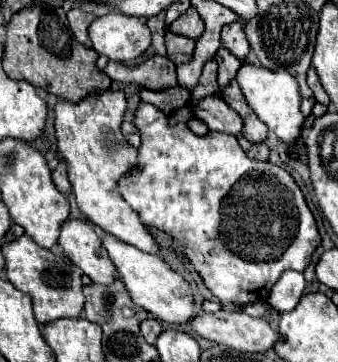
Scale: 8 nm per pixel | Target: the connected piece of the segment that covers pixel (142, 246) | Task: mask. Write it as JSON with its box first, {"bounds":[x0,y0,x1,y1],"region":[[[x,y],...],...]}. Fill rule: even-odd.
{"bounds":[53,88,157,254],"region":[[[111,88],[99,94],[87,94],[79,102],[59,100],[53,110],[57,152],[67,162],[67,174],[79,210],[93,224],[113,234],[115,238],[149,254],[157,254],[157,244],[141,224],[137,212],[131,210],[131,206],[115,190],[117,180],[137,162],[137,148],[127,144],[119,128],[125,108],[125,94]]]}

